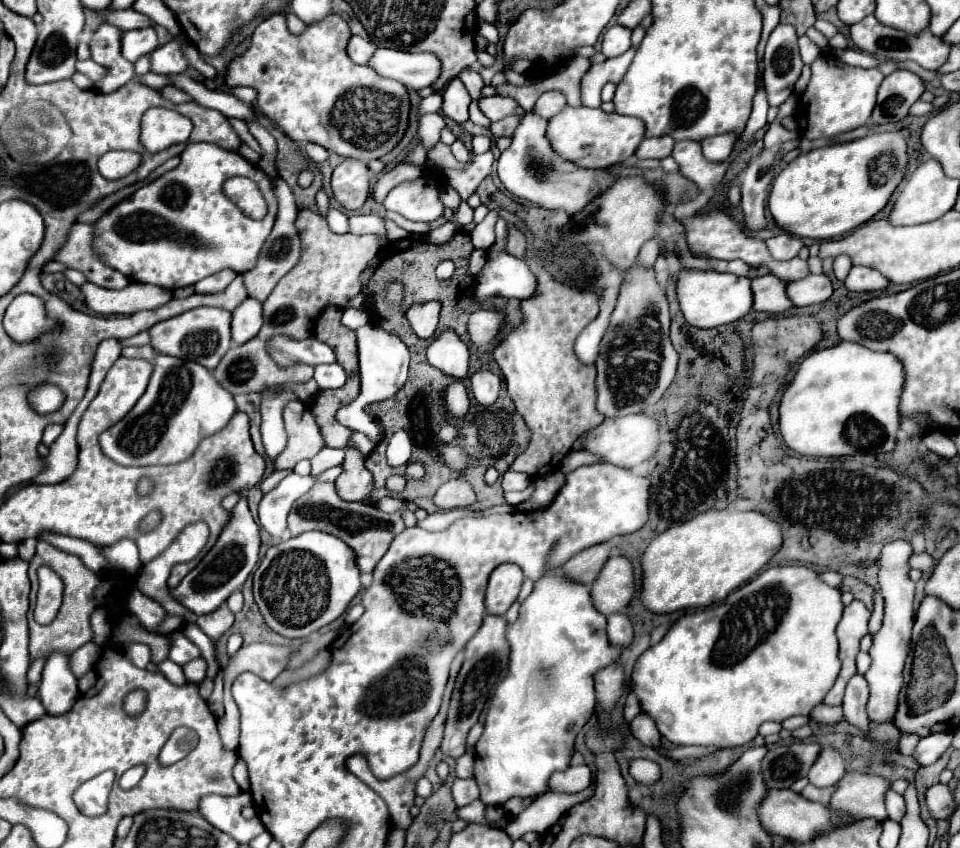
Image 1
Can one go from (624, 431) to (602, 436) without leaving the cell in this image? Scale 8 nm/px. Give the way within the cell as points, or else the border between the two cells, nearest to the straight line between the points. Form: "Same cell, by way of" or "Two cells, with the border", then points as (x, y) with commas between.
Same cell, by way of (614, 440)

